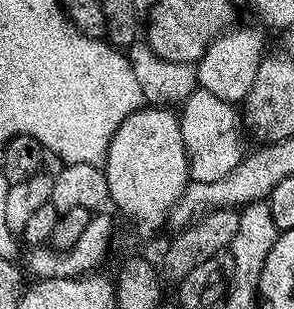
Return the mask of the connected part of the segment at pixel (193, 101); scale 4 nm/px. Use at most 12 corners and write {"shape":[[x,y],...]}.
{"shape":[[195,89],[181,104],[189,178],[212,183],[244,160],[239,108]]}

